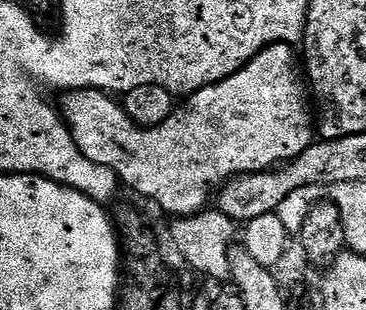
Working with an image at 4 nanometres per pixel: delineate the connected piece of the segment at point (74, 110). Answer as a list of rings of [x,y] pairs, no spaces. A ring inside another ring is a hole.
[[[290,43],[269,45],[261,53],[253,56],[237,73],[233,73],[213,85],[202,87],[199,91],[192,91],[176,106],[175,110],[171,112],[171,116],[165,121],[161,121],[156,127],[140,127],[129,117],[129,113],[125,113],[122,102],[118,98],[112,97],[106,91],[99,91],[95,87],[82,87],[76,91],[68,91],[62,96],[62,99],[61,114],[63,122],[70,129],[73,141],[77,141],[77,149],[81,149],[81,153],[85,153],[85,157],[89,157],[89,161],[93,161],[93,165],[105,165],[109,169],[113,169],[115,176],[118,177],[124,188],[132,187],[137,194],[144,195],[149,202],[156,203],[163,211],[168,211],[171,217],[195,215],[197,212],[204,210],[208,206],[207,198],[210,200],[213,195],[211,187],[216,186],[215,188],[218,188],[240,175],[251,175],[255,171],[266,171],[276,165],[283,165],[297,158],[317,135],[316,128],[313,126],[313,111],[309,106],[309,95],[305,90],[304,80],[301,78],[301,63],[297,58],[296,48]]]

